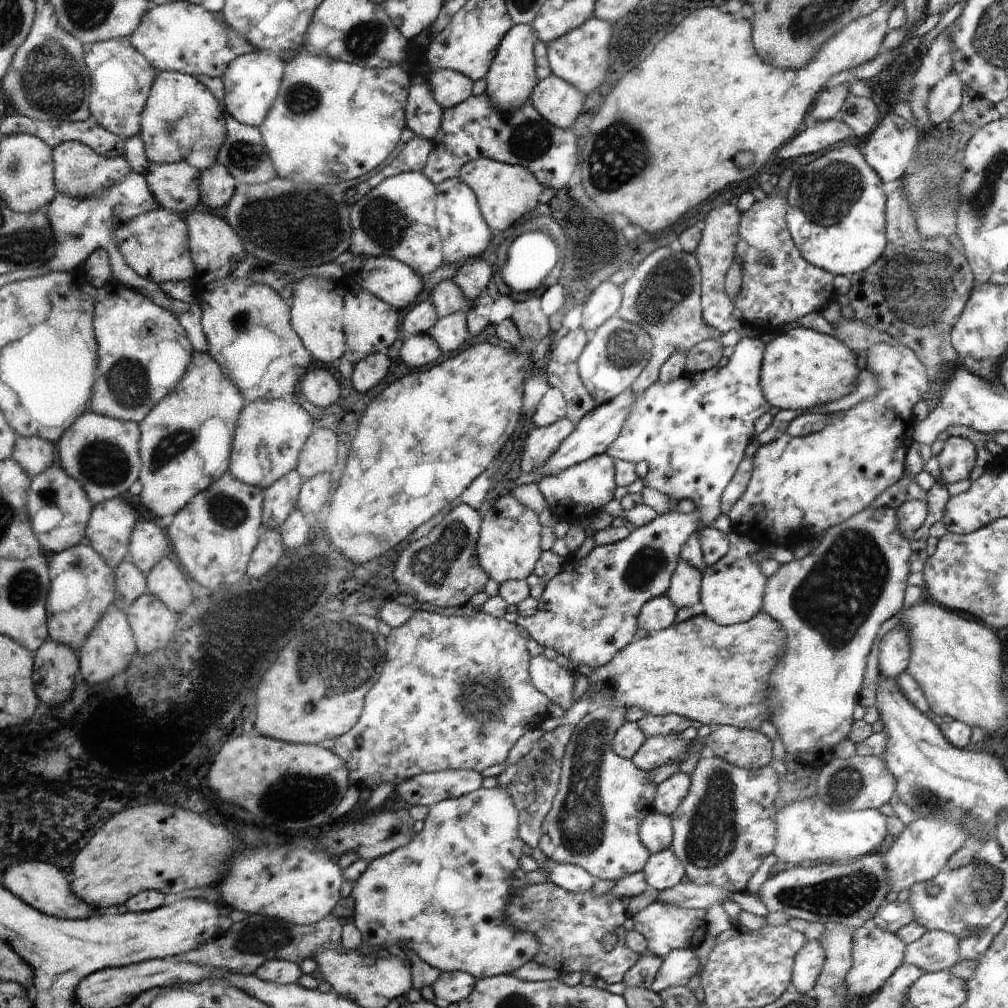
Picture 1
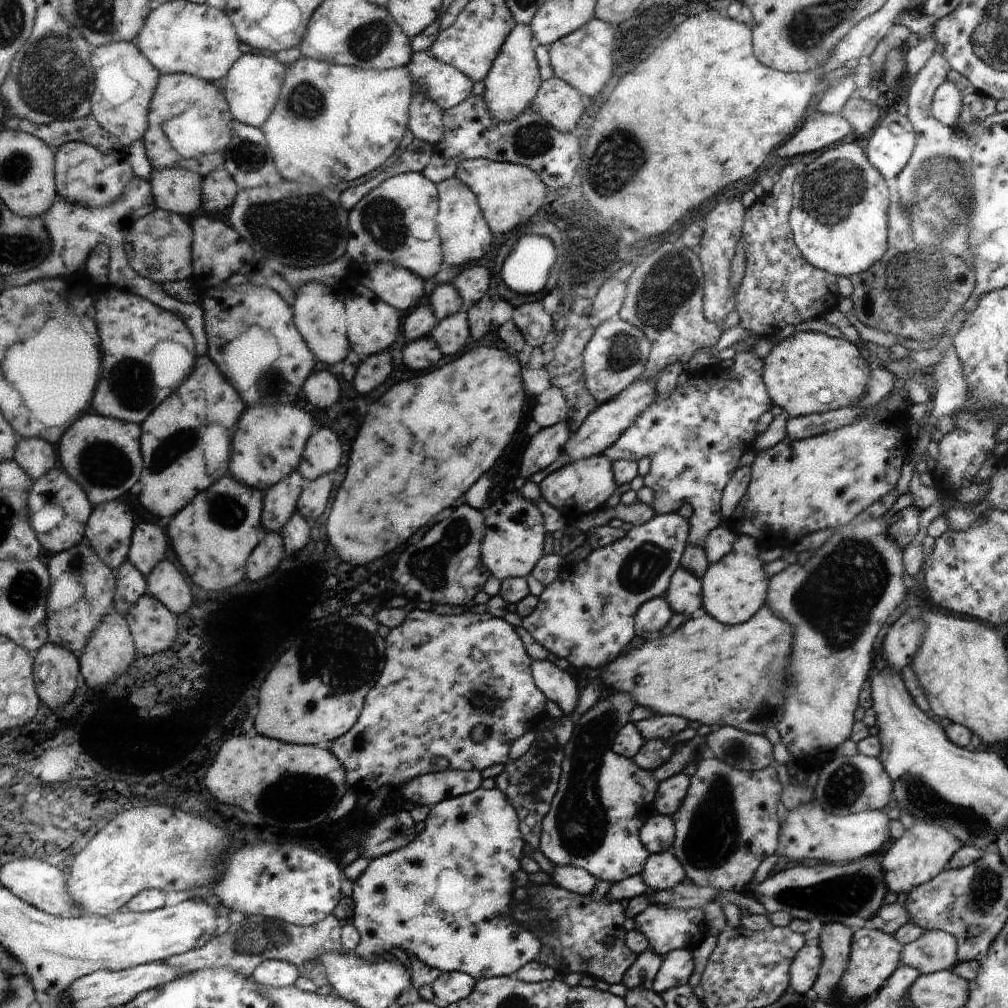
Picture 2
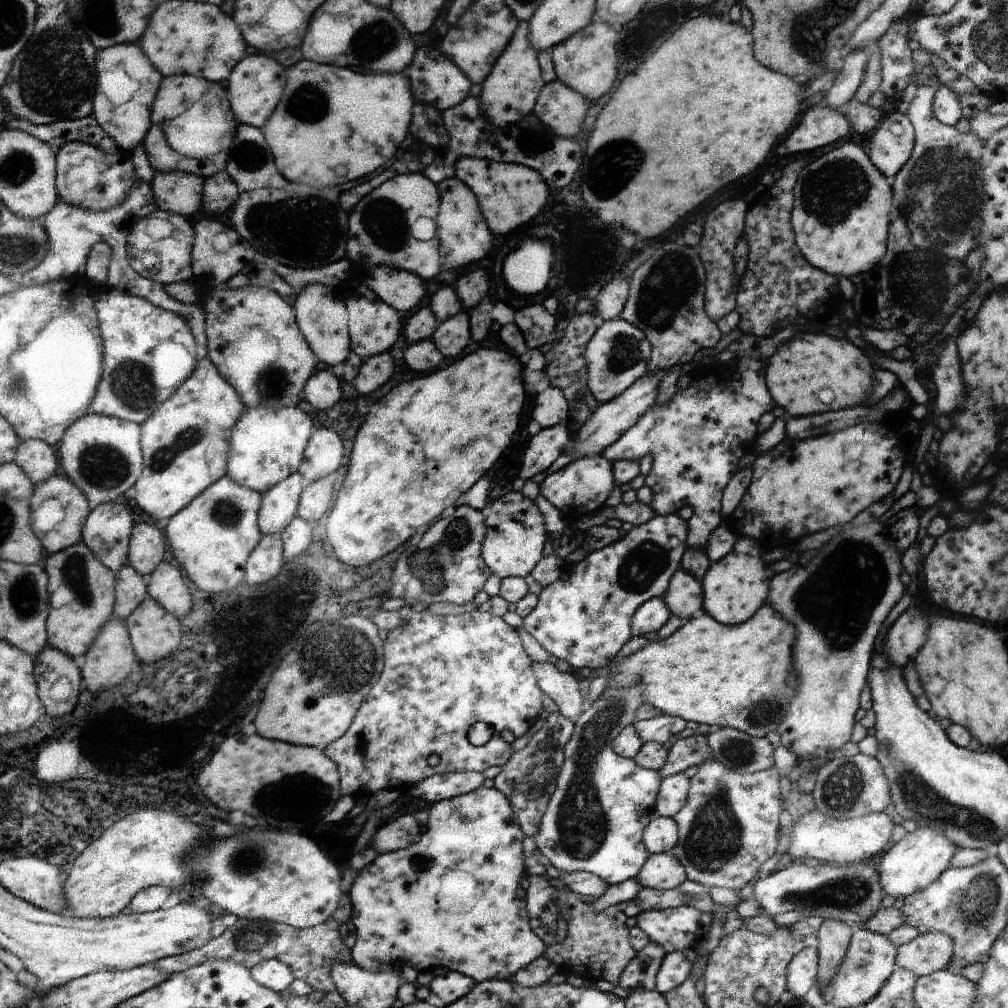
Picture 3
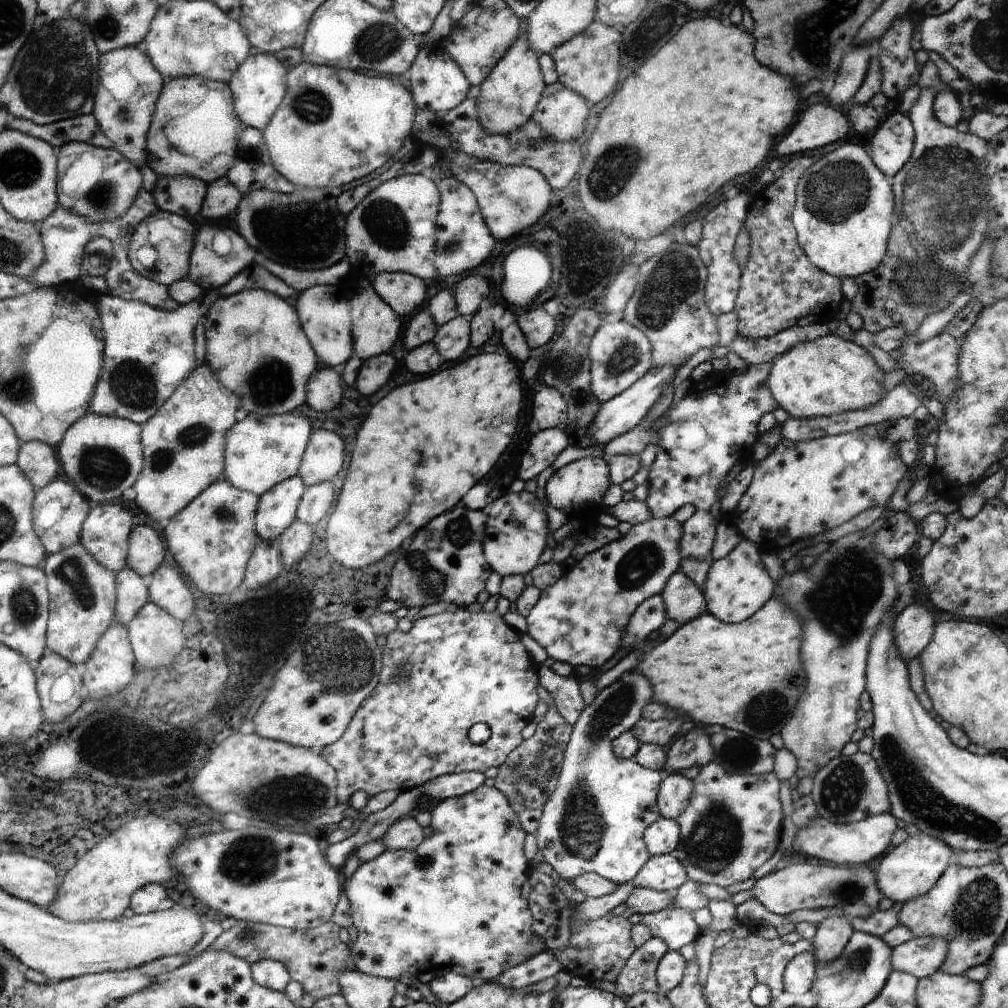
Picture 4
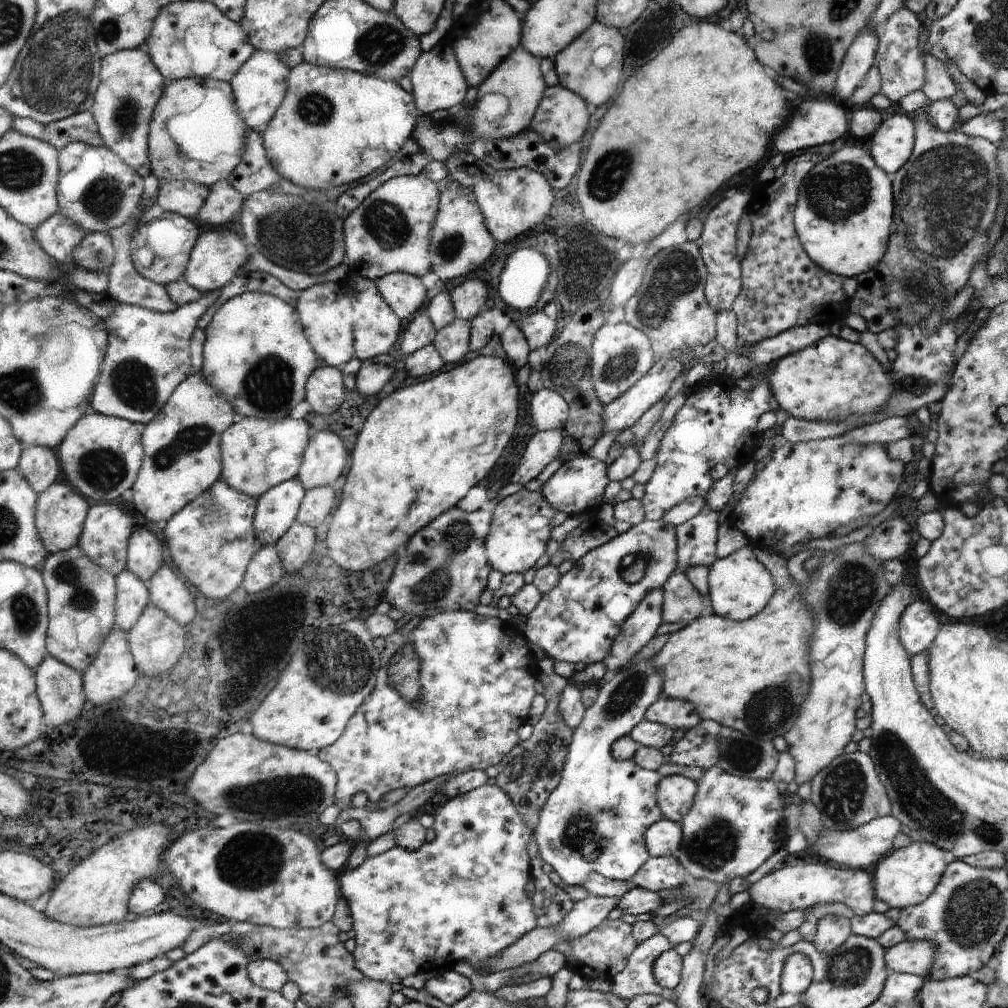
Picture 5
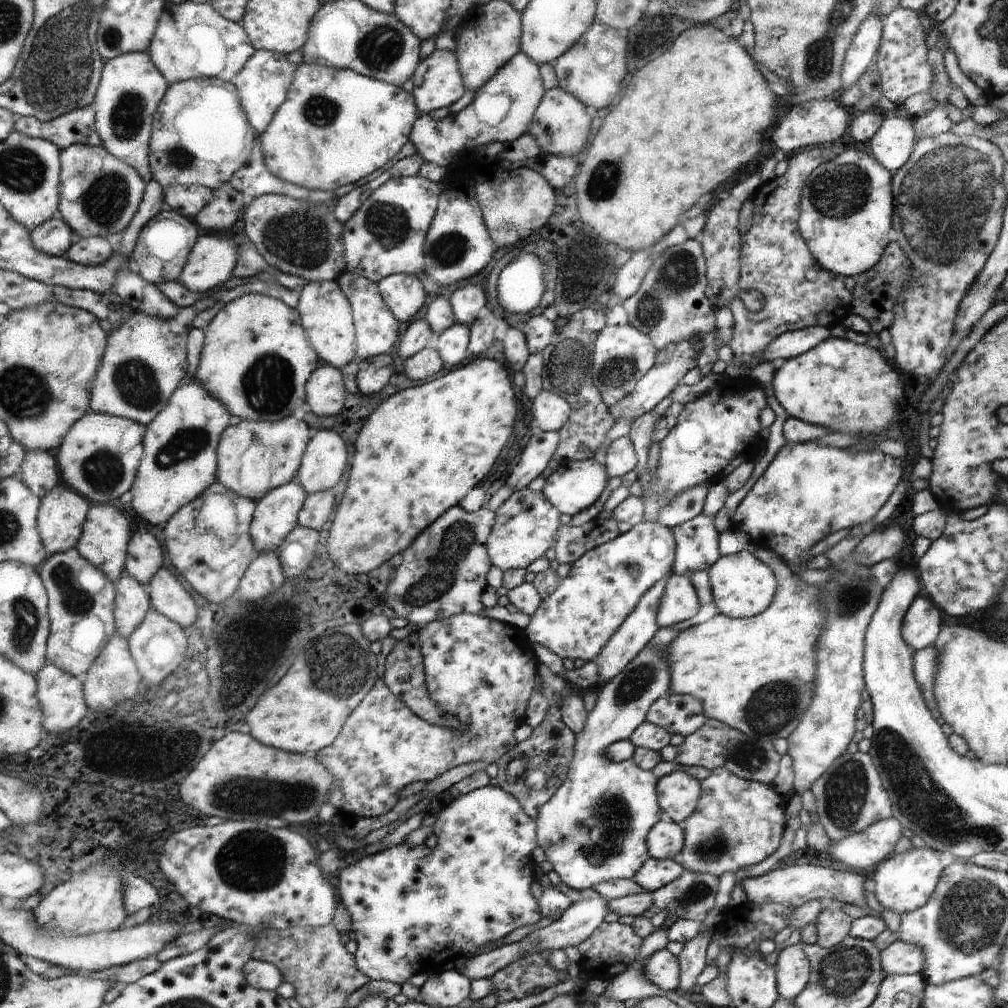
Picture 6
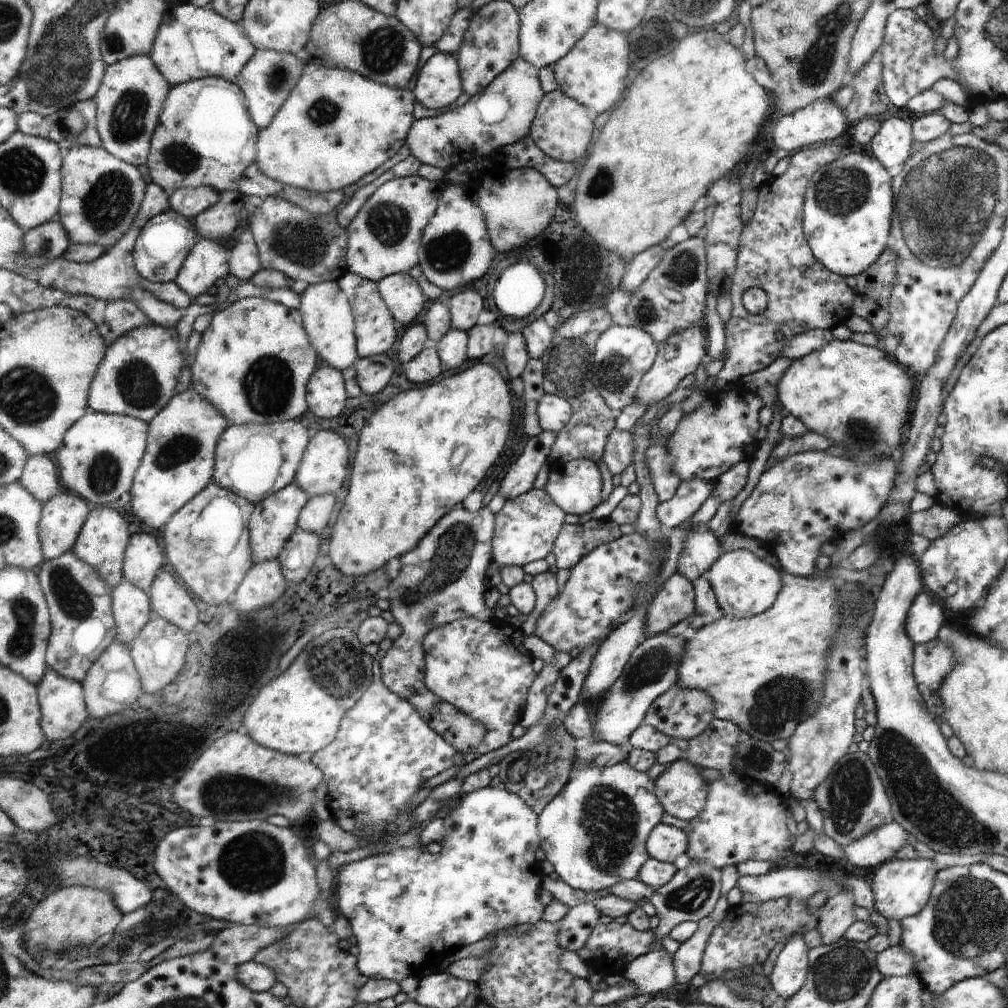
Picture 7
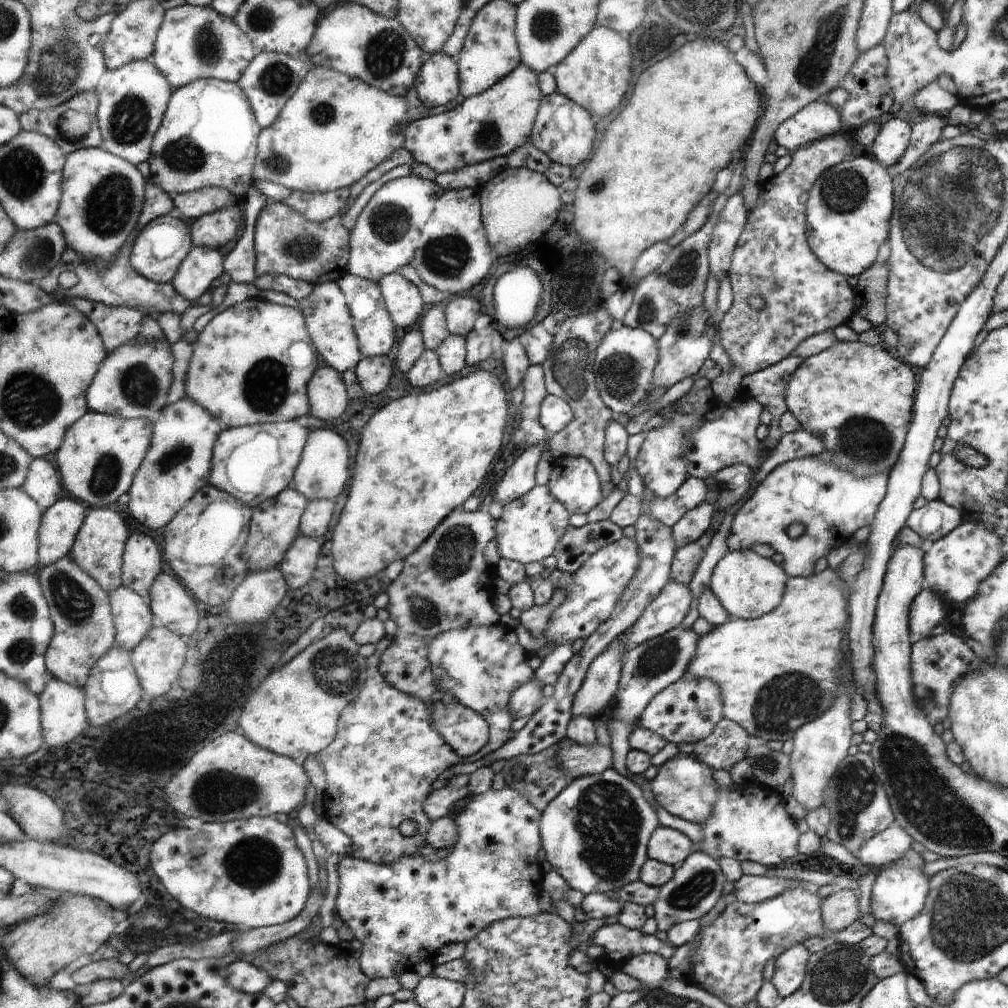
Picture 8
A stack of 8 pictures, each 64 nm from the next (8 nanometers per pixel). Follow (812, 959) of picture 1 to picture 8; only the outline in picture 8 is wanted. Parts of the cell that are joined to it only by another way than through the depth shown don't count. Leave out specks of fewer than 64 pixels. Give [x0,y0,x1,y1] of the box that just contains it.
[771,946,809,998]

